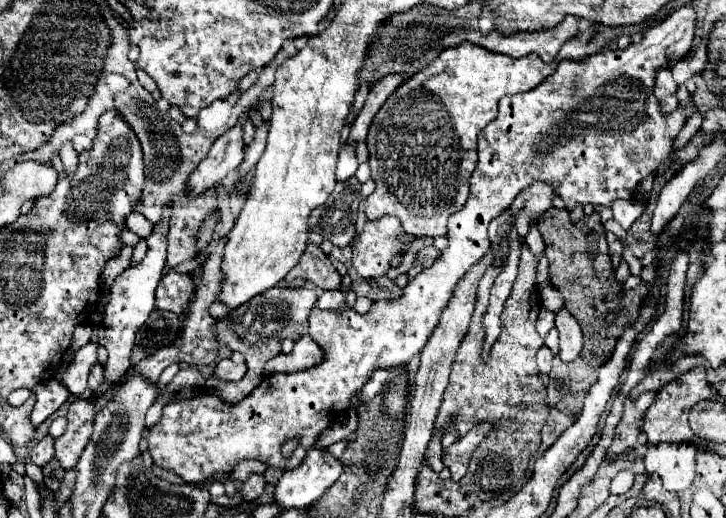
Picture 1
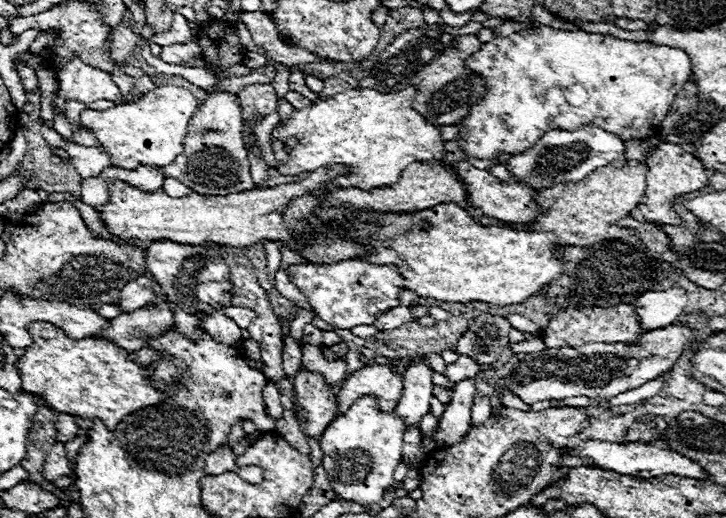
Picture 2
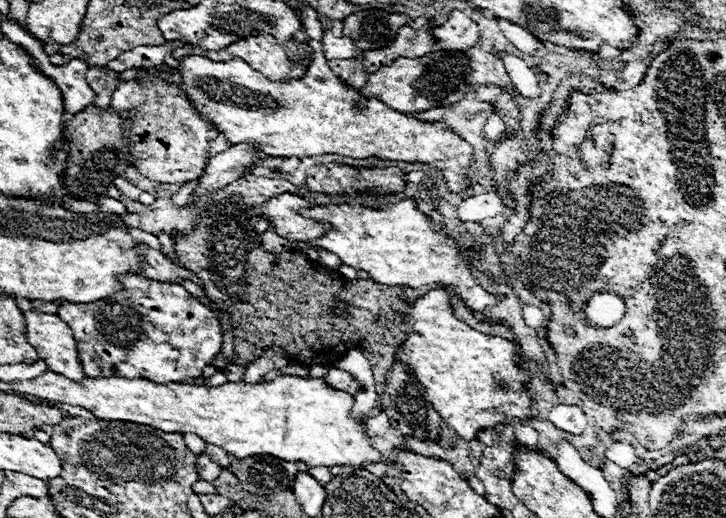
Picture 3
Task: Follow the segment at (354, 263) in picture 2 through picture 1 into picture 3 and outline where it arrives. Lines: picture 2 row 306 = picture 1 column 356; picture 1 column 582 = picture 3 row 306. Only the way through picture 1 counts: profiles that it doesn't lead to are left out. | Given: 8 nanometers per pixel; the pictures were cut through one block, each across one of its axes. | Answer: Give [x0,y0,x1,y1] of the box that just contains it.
[58,274,222,384]

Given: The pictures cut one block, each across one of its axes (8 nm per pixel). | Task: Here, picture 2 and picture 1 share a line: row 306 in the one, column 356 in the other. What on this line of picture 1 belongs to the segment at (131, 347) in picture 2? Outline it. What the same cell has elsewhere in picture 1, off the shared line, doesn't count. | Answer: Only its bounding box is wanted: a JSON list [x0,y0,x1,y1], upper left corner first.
[336,142,358,182]

